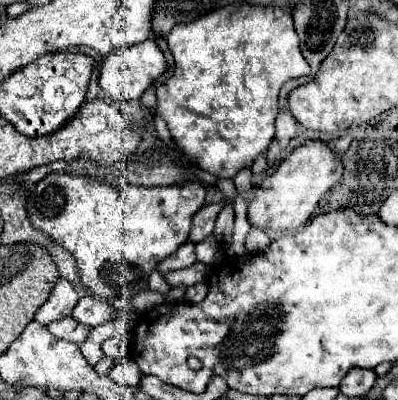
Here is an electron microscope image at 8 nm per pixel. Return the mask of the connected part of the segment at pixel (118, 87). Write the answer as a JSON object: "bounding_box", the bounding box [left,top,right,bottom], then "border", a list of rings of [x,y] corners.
{"bounding_box":[99,39,167,101],"border":[[[145,39],[137,45],[123,47],[123,49],[113,49],[101,63],[99,69],[99,85],[105,91],[107,97],[117,99],[117,101],[137,101],[141,95],[167,71],[167,61],[163,51],[157,47],[155,39]]]}

